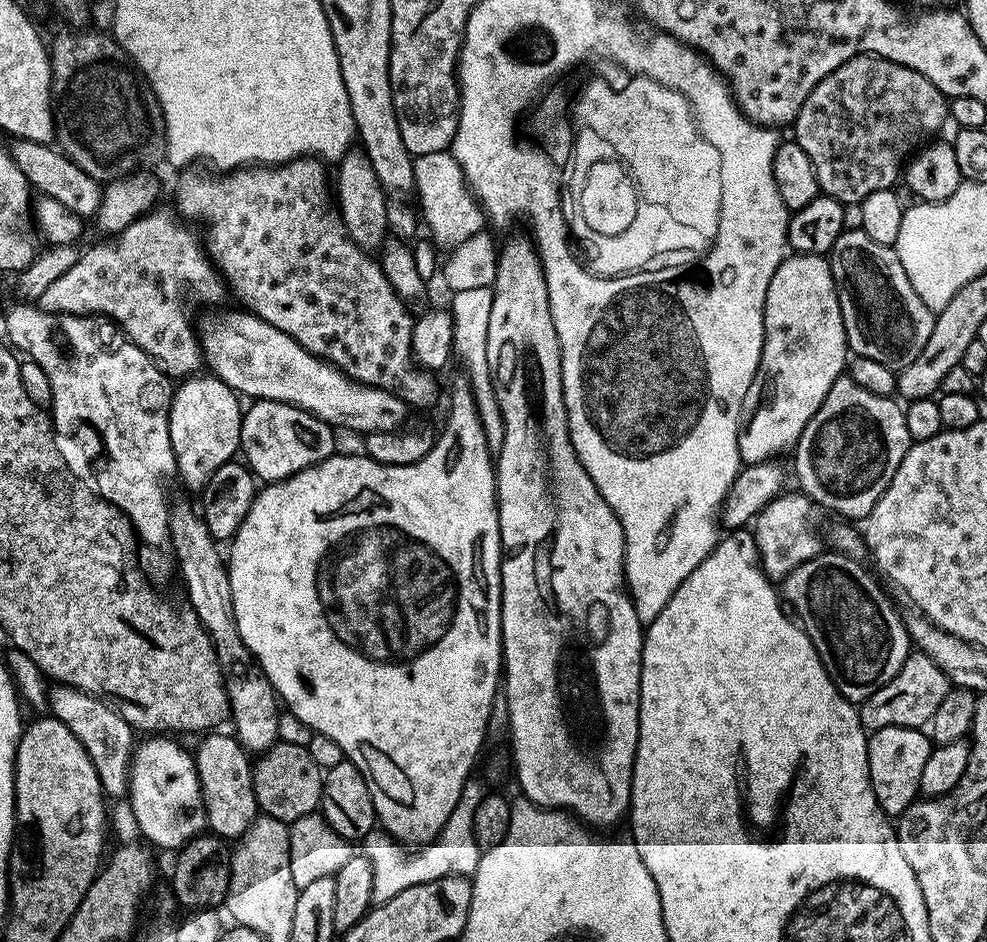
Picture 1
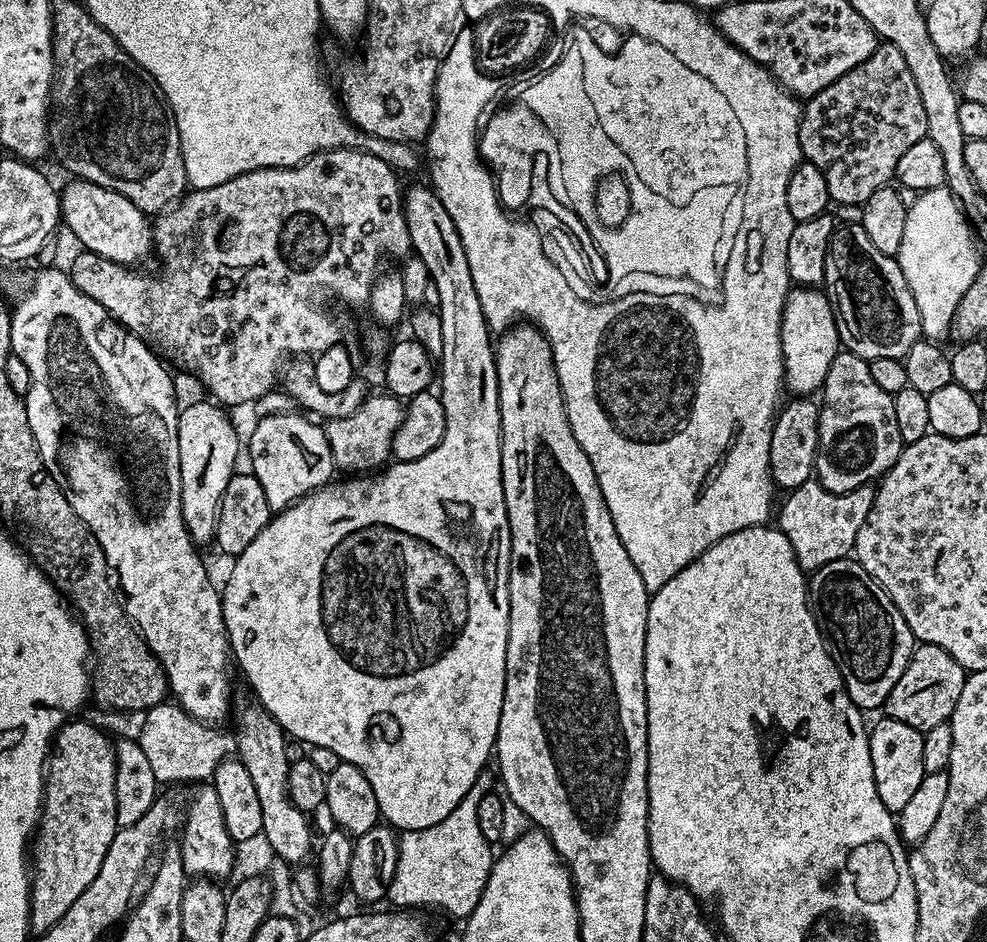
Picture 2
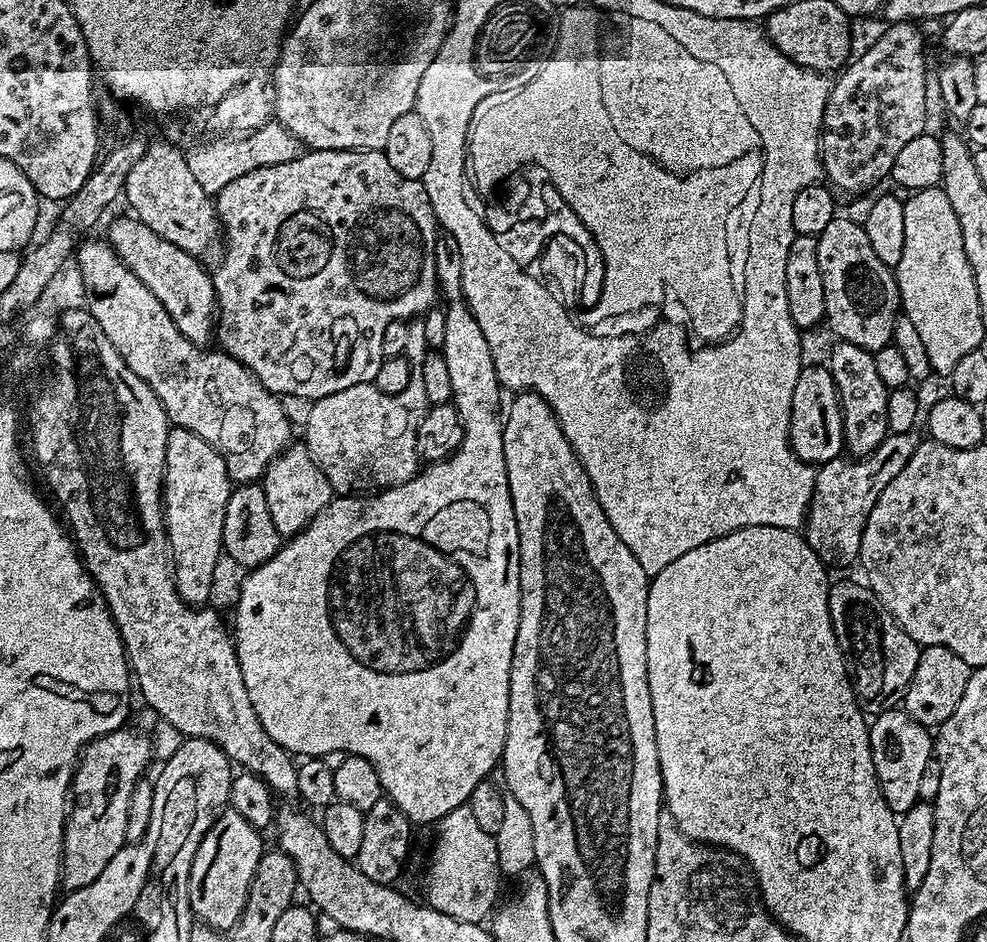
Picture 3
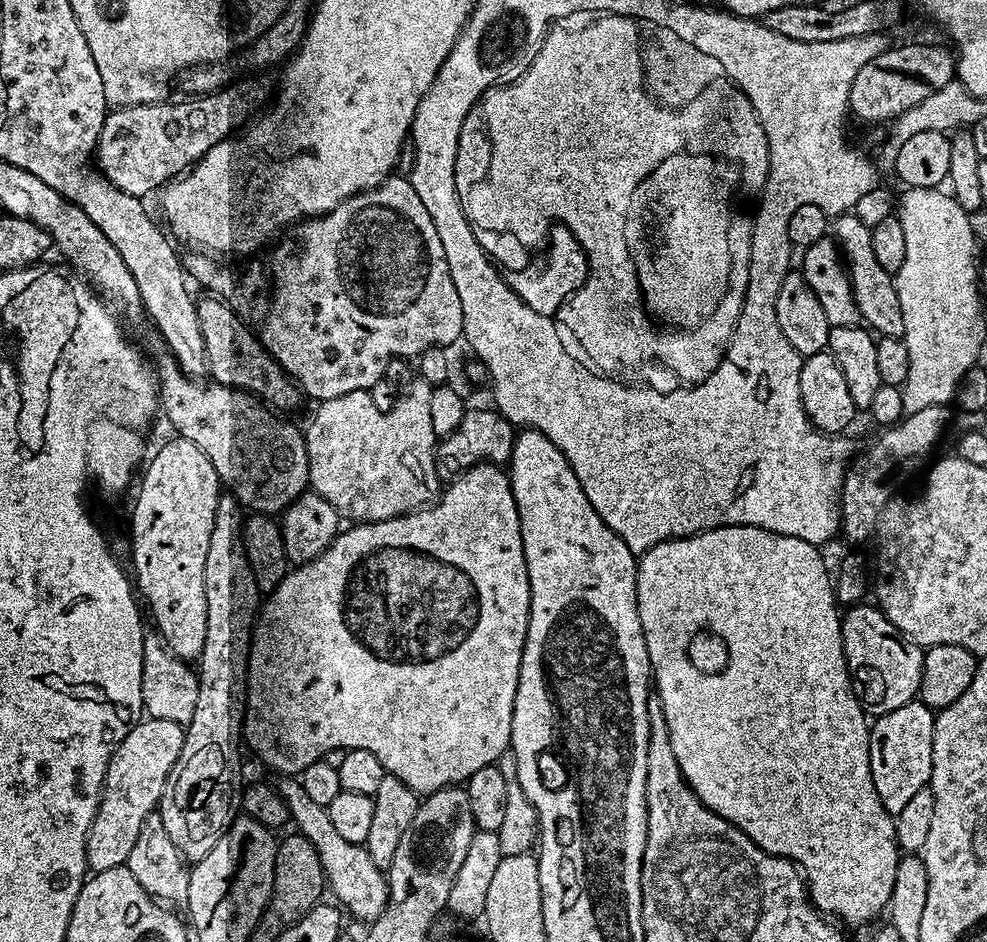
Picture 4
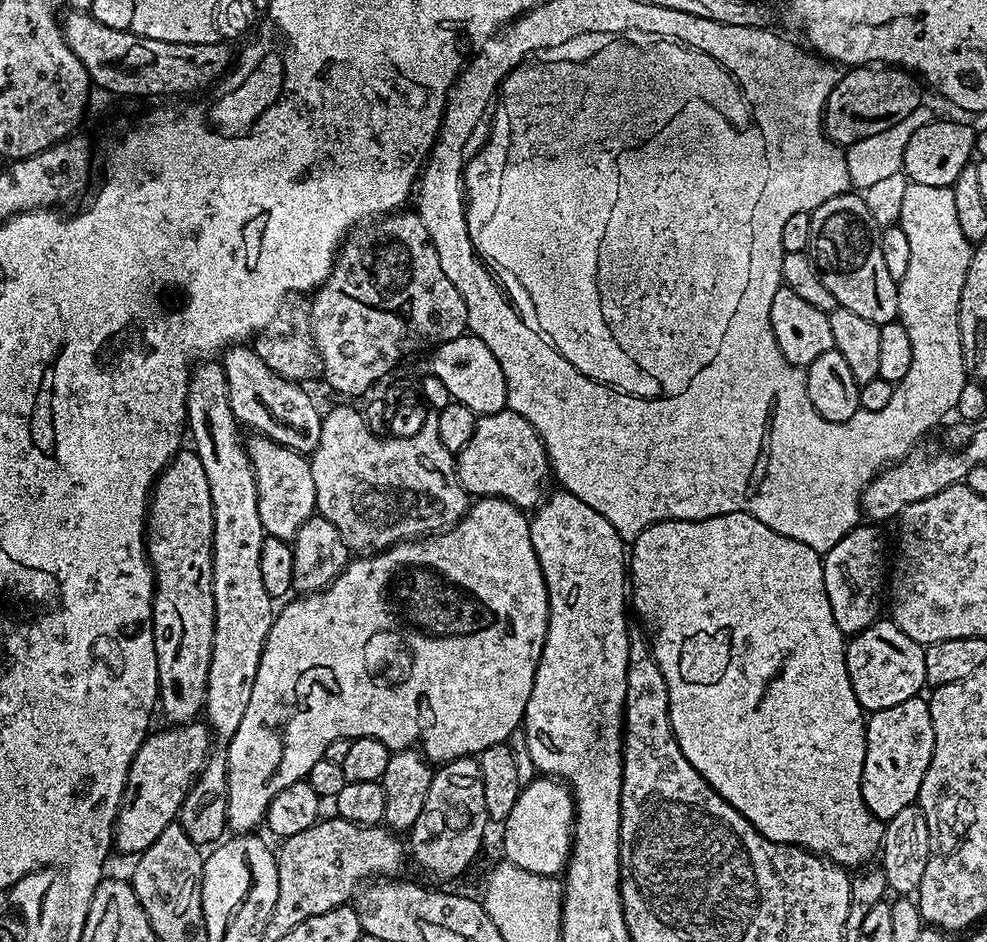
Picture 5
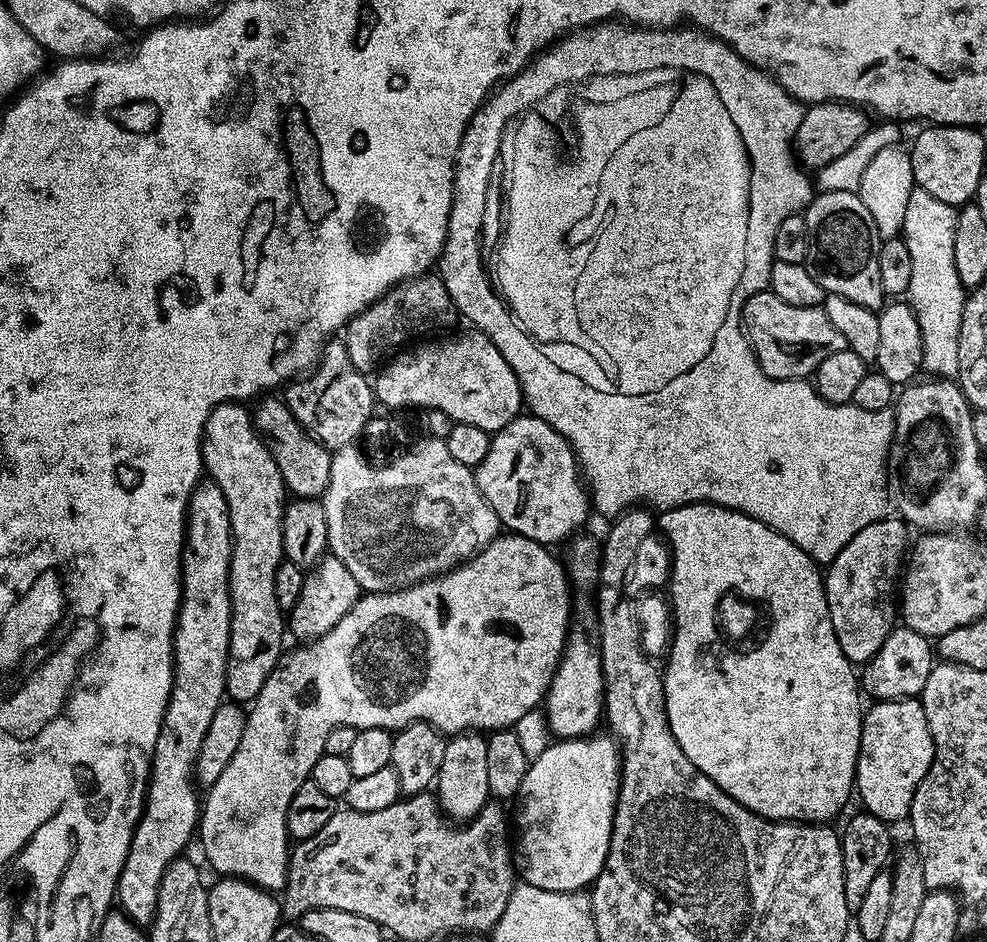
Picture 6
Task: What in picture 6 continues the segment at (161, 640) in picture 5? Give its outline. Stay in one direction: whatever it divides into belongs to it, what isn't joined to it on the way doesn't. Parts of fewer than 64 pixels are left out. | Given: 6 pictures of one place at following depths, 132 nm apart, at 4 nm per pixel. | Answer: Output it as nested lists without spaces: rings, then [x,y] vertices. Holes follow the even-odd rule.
[[[201,482],[188,499],[186,513],[180,611],[176,614],[176,631],[172,636],[172,693],[154,746],[144,813],[134,830],[116,887],[119,911],[137,926],[151,925],[166,870],[185,855],[184,847],[191,840],[193,843],[198,832],[202,796],[196,793],[193,776],[210,722],[214,722],[214,714],[226,700],[224,687],[232,621],[228,585],[231,561],[232,527],[226,498],[214,482]]]

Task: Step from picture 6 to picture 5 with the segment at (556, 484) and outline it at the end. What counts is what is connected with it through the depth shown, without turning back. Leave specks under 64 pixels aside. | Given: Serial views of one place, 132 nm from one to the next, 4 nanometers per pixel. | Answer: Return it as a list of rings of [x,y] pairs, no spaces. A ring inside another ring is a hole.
[[[505,410],[479,417],[470,442],[455,453],[454,459],[458,482],[469,497],[497,496],[521,510],[535,510],[549,491],[550,465],[544,443],[522,414]]]

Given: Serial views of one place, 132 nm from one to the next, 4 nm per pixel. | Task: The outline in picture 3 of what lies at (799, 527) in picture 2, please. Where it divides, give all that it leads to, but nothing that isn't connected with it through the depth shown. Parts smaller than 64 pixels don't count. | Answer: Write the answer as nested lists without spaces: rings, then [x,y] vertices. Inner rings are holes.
[[[915,431],[894,432],[863,458],[837,458],[816,468],[814,494],[810,498],[808,519],[802,525],[802,535],[825,566],[853,564],[860,559],[862,534],[874,502],[914,454],[918,443]]]

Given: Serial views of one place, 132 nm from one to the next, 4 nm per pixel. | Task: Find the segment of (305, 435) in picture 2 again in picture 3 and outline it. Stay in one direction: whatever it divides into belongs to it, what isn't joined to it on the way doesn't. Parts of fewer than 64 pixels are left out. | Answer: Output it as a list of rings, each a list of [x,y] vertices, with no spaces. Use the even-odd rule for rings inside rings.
[[[296,443],[285,448],[269,464],[262,477],[266,502],[270,505],[270,518],[274,518],[274,526],[281,538],[296,536],[334,499],[326,474],[322,474],[307,447],[303,443]]]

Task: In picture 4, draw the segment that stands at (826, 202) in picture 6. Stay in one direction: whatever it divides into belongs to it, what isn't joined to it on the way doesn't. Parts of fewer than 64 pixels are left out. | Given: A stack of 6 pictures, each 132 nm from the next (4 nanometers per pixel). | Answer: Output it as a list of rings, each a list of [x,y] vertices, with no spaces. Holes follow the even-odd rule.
[[[845,214],[831,221],[830,232],[842,245],[842,256],[846,261],[848,274],[852,278],[852,288],[856,291],[856,301],[860,304],[863,323],[880,336],[903,337],[902,302],[898,302],[898,290],[893,273],[882,270],[878,258],[874,258],[872,230],[856,215]]]

